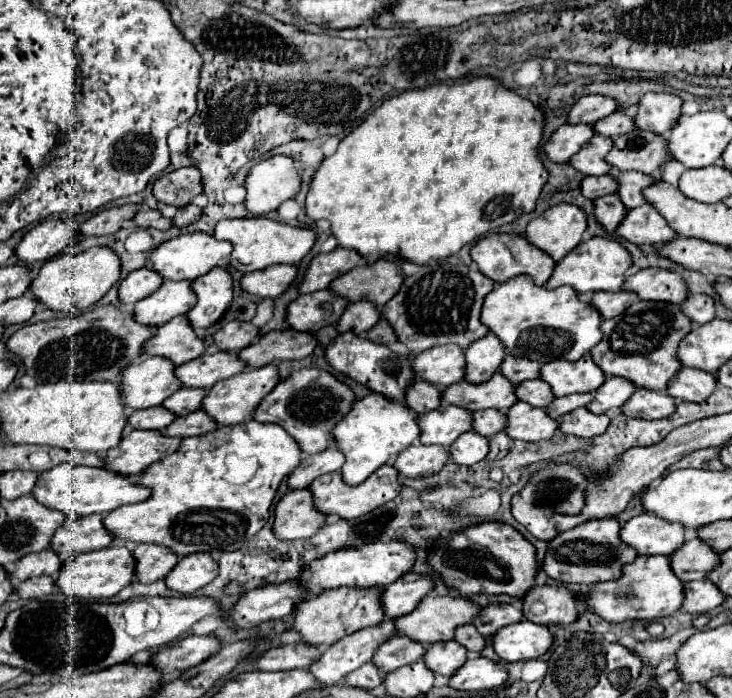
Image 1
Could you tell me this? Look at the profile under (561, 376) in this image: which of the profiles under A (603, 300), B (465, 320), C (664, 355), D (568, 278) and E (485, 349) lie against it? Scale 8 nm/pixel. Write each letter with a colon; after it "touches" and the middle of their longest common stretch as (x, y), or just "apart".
A: apart
B: apart
C: touches (597, 365)
D: apart
E: apart

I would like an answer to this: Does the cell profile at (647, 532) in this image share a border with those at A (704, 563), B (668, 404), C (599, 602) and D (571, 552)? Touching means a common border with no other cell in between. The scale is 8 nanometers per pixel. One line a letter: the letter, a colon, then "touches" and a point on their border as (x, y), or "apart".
A: touches (678, 549)
B: apart
C: touches (654, 554)
D: touches (625, 542)

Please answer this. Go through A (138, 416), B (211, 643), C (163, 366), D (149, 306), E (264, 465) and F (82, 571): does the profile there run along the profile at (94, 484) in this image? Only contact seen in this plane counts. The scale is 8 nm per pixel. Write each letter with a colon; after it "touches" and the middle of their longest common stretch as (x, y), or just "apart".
A: apart
B: apart
C: apart
D: apart
E: touches (132, 503)
F: apart

